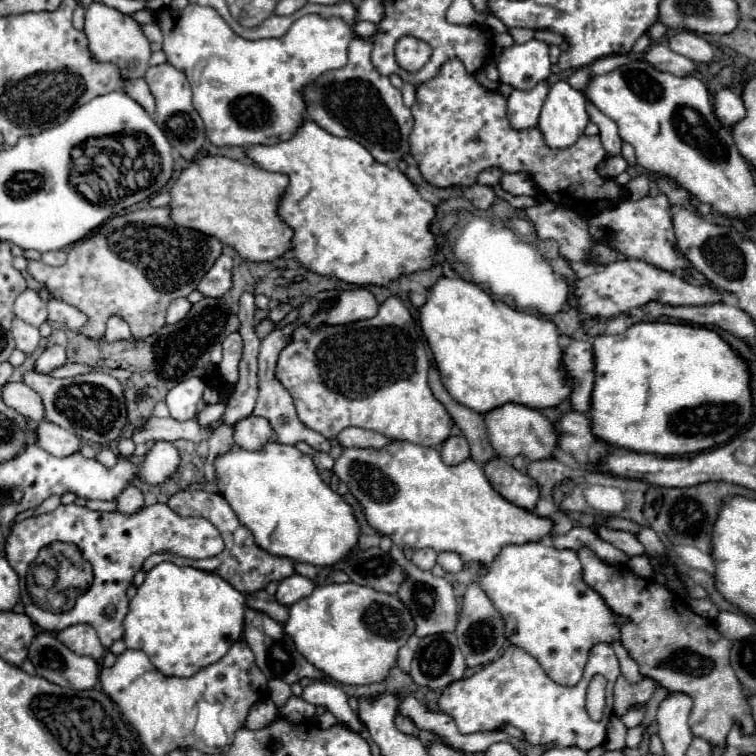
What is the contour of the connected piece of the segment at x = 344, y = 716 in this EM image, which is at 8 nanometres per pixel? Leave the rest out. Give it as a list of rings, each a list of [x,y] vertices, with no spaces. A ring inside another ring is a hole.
[[[313,681],[311,685],[307,685],[303,689],[301,699],[305,699],[311,705],[317,707],[325,707],[327,711],[331,711],[339,723],[343,723],[345,727],[353,729],[355,733],[361,733],[361,721],[359,717],[353,713],[353,709],[349,707],[349,697],[335,685],[329,681]]]

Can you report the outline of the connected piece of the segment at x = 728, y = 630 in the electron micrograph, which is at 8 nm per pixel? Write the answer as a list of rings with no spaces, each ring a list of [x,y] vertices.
[[[721,611],[715,621],[717,621],[719,633],[725,635],[725,637],[729,637],[731,641],[737,641],[737,639],[743,639],[743,637],[751,635],[751,625],[749,625],[747,617],[741,615],[741,613]]]

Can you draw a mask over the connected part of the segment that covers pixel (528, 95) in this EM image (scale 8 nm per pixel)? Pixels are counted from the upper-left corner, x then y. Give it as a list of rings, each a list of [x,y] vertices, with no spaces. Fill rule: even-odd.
[[[547,81],[537,83],[529,91],[513,89],[513,93],[509,95],[509,109],[507,109],[507,117],[509,117],[511,125],[515,129],[537,127],[541,105],[543,105],[547,93],[549,93],[549,83]]]

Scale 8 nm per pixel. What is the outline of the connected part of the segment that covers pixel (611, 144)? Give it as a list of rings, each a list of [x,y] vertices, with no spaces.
[[[587,103],[587,113],[589,113],[589,119],[599,127],[599,137],[601,137],[601,143],[607,151],[609,157],[615,157],[621,153],[621,137],[617,133],[617,125],[605,117],[593,103]]]

